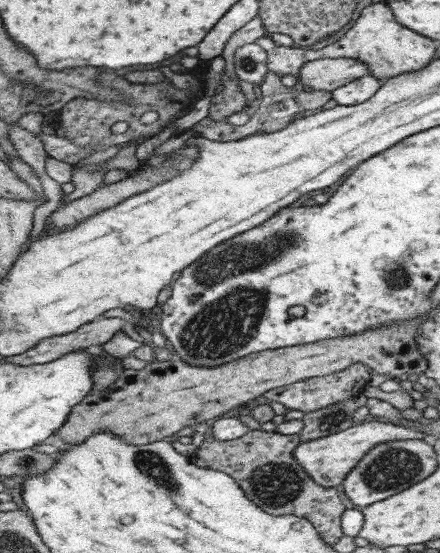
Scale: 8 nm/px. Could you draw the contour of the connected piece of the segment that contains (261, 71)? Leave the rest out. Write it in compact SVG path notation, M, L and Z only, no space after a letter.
M256 43L242 47L235 54L234 61L238 78L252 84L263 83L271 71L267 50Z

